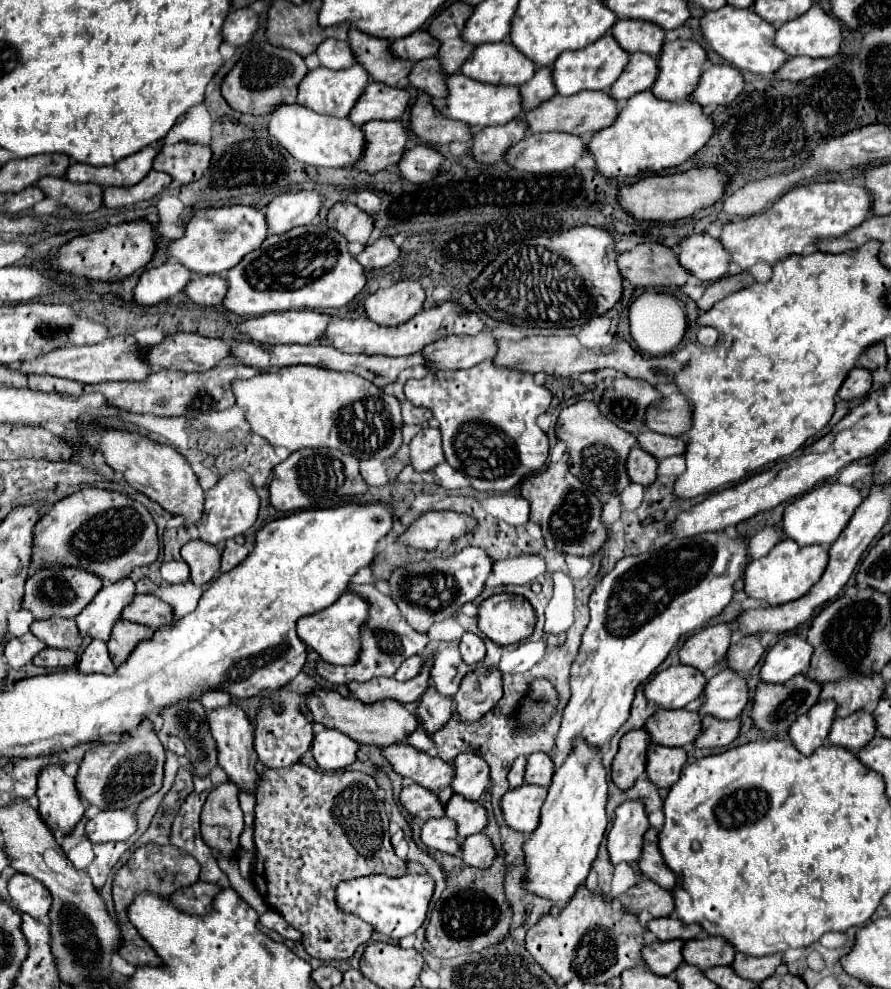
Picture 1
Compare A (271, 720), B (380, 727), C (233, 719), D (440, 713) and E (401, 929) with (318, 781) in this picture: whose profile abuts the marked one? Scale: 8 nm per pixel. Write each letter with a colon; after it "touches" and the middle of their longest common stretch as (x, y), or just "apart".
A: touches (283, 767)
B: apart
C: touches (257, 784)
D: apart
E: touches (354, 878)

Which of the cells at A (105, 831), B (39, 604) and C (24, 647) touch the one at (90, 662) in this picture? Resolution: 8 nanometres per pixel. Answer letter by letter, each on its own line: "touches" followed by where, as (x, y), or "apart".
A: apart
B: apart
C: apart

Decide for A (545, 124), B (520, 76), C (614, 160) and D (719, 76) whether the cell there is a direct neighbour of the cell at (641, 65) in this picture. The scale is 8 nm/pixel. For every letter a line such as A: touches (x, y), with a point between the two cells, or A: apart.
A: touches (612, 98)
B: apart
C: touches (633, 95)
D: apart

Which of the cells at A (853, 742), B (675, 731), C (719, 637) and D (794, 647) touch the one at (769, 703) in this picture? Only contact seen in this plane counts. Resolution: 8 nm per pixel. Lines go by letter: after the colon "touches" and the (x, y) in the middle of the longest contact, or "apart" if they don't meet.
A: apart
B: apart
C: apart
D: touches (782, 682)

